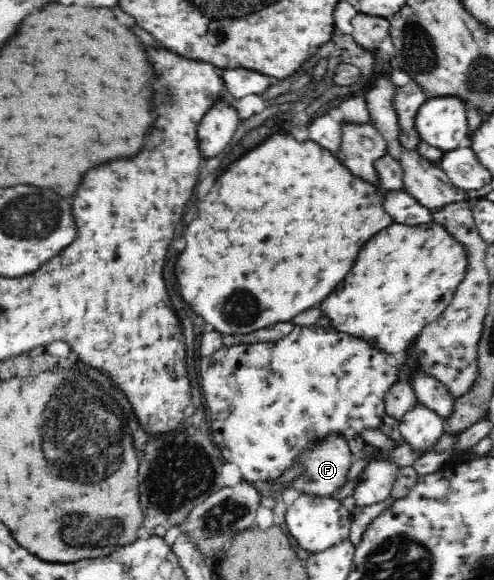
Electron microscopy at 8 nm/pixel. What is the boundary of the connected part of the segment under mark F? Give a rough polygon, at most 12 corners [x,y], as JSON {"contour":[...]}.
{"contour":[[343,437],[322,439],[298,463],[299,493],[333,498],[354,457]]}

